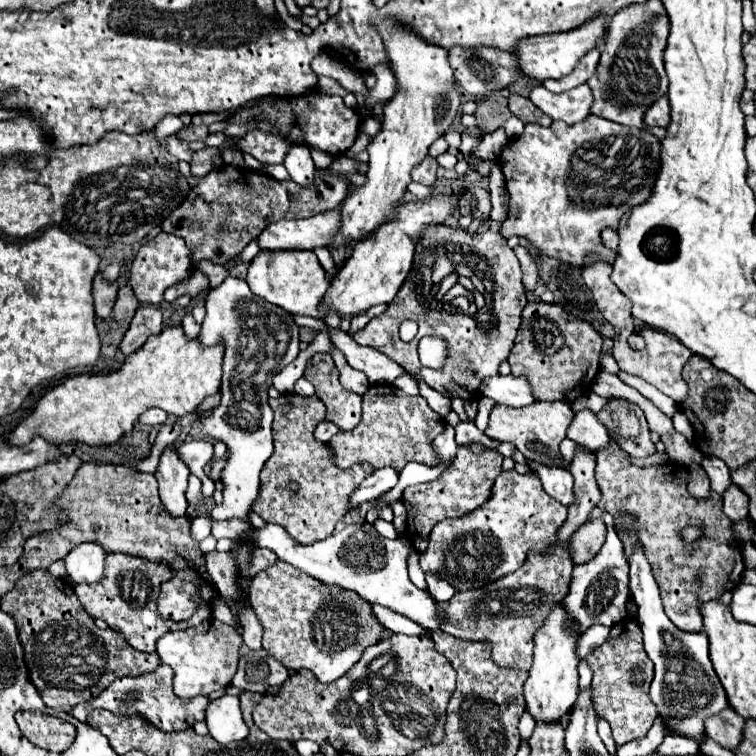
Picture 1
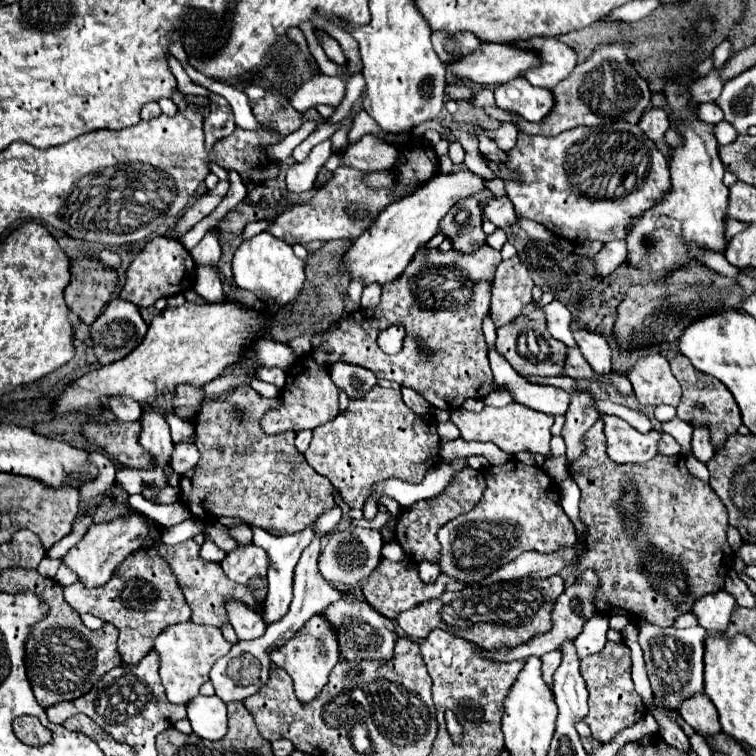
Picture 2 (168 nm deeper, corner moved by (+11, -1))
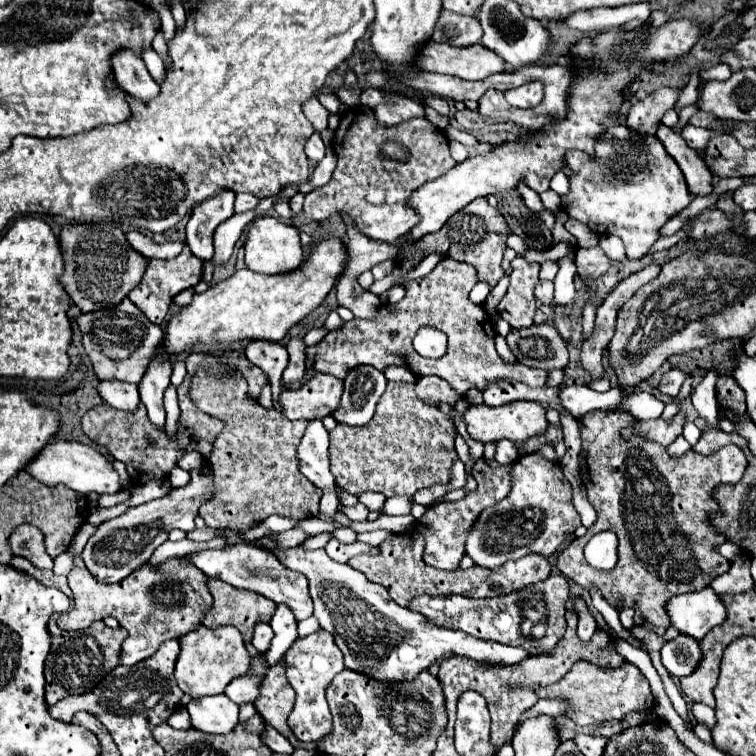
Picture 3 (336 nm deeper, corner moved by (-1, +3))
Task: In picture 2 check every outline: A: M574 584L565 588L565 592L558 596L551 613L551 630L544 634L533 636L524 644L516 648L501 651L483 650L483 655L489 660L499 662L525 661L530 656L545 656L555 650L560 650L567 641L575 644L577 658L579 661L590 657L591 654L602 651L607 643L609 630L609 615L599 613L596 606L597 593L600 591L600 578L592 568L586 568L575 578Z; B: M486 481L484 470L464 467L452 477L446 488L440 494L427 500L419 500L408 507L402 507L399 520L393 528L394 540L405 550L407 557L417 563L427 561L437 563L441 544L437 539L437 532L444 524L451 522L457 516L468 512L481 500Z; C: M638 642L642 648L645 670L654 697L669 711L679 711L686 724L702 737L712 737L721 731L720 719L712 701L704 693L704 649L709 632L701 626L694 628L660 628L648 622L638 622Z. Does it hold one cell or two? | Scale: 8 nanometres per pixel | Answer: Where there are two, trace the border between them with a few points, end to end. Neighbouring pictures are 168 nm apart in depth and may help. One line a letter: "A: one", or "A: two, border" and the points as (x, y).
A: two, border (599, 613), (594, 615), (583, 626), (573, 641)
B: one
C: two, border (703, 693), (694, 694), (679, 710)

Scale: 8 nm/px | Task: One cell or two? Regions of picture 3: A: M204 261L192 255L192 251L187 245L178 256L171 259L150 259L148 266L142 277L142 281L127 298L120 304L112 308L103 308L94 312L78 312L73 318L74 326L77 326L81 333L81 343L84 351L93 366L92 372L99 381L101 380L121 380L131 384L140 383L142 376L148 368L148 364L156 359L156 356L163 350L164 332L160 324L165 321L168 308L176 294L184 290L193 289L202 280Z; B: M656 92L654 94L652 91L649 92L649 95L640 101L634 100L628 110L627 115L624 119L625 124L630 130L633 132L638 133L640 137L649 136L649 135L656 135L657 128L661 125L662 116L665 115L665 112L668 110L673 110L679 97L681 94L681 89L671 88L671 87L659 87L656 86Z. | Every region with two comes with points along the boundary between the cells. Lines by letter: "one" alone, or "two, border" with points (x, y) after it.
A: two, border (127, 298), (152, 322), (159, 326)
B: one

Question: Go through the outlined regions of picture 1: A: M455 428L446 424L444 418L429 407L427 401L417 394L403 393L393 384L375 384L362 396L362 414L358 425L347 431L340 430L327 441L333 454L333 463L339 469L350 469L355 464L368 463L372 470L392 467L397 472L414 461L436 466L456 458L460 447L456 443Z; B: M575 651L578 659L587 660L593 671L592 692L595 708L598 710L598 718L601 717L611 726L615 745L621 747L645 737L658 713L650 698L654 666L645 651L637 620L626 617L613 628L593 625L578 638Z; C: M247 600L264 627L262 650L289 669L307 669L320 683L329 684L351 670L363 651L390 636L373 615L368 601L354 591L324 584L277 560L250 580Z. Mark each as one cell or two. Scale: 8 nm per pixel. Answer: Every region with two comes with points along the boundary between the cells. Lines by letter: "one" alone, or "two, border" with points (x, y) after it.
A: two, border (446, 424), (431, 444), (439, 462)
B: two, border (610, 628), (606, 640), (595, 648), (586, 659)
C: one

